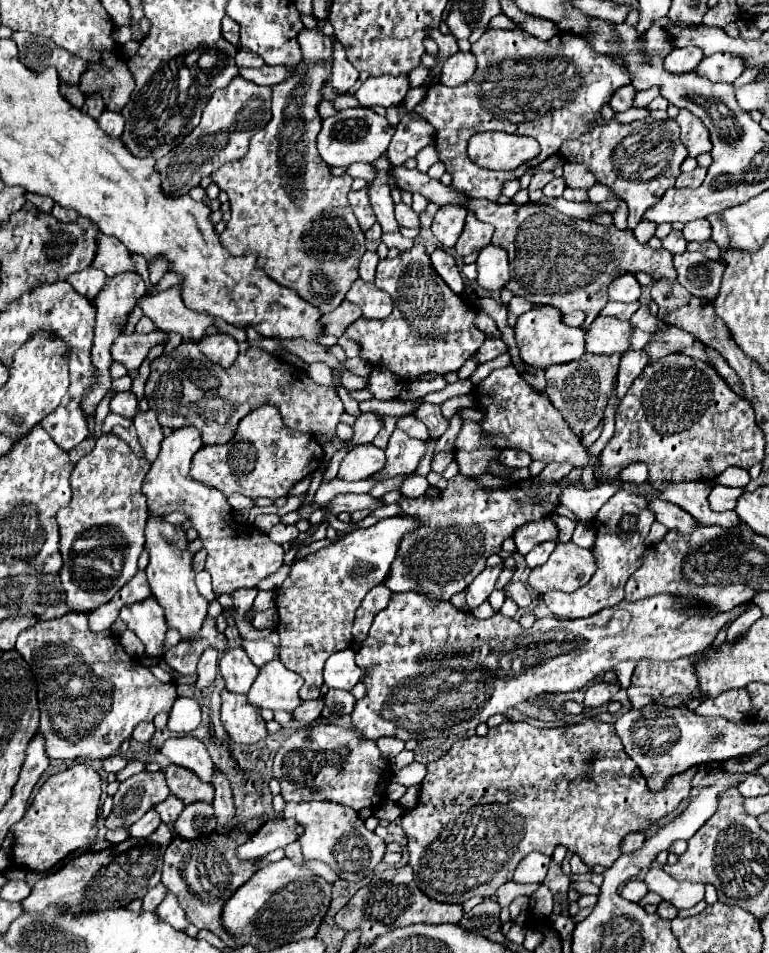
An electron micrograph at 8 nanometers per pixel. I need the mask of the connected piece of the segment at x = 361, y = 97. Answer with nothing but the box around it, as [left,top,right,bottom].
[355,74,409,106]

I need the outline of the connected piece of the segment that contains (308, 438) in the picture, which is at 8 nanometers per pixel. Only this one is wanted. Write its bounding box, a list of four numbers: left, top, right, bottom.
[191,404,323,498]

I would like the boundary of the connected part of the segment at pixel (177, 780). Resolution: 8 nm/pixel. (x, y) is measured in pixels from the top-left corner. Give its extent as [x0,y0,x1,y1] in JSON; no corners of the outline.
[163,764,213,804]

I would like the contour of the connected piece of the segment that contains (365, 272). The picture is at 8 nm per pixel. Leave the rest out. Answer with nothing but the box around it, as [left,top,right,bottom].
[359,252,379,282]

